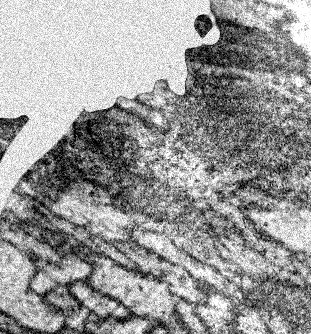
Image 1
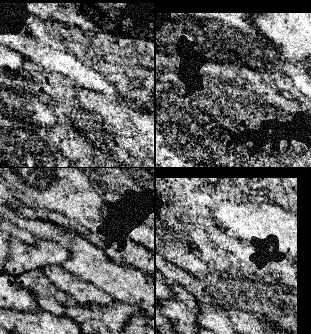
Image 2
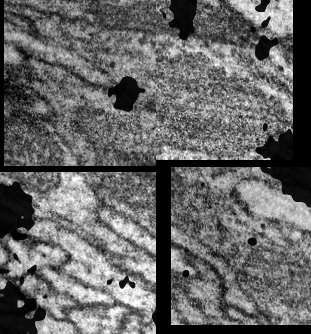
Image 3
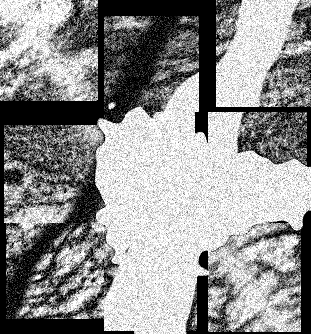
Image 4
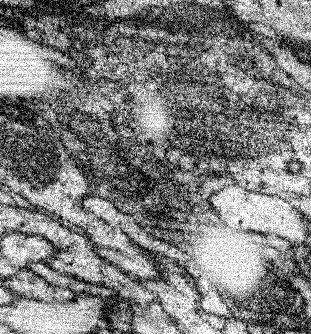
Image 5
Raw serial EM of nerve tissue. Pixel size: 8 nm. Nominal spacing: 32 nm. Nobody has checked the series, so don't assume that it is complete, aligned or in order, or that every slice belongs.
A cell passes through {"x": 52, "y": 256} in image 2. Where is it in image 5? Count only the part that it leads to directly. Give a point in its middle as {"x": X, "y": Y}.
{"x": 14, "y": 251}

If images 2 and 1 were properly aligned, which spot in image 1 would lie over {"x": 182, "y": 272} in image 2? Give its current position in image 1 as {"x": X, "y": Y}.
{"x": 208, "y": 271}

